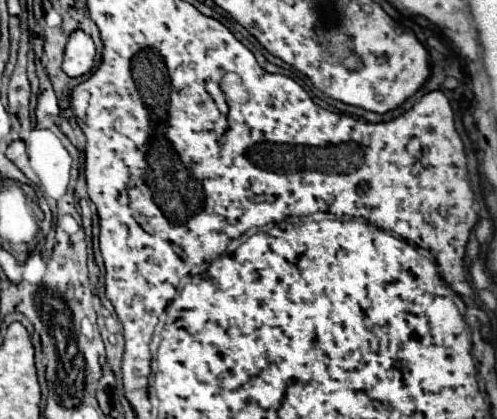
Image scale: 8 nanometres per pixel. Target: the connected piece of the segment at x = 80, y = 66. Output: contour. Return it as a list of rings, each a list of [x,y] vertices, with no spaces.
[[[77,29],[69,35],[69,43],[65,47],[65,59],[63,59],[63,71],[69,77],[81,77],[91,71],[95,63],[95,45],[93,39]]]

